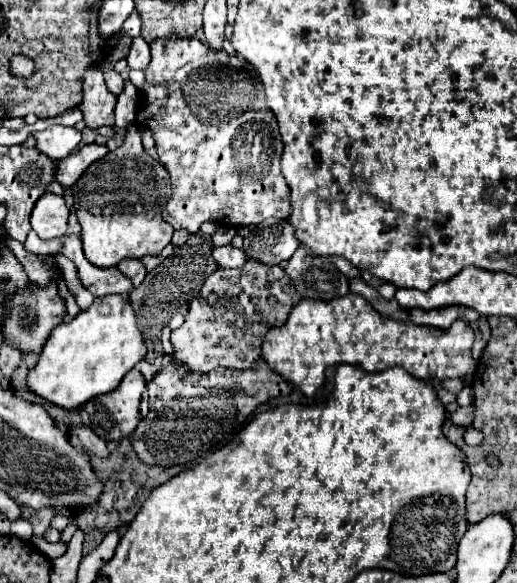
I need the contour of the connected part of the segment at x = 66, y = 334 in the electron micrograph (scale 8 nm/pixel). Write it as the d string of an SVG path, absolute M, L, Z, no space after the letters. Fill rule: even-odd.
M124 296L96 298L94 304L80 312L72 322L58 324L46 340L38 364L28 372L26 386L46 402L62 410L78 410L90 398L108 394L118 388L126 372L130 372L146 354L142 334L136 328L136 316Z

